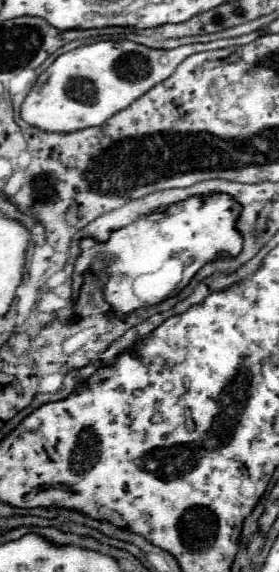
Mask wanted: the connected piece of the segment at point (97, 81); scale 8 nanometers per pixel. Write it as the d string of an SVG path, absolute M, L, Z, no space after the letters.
M260 32L244 34L238 38L222 38L208 44L188 44L174 50L154 50L132 40L104 40L80 46L60 54L36 80L34 88L22 104L20 116L46 132L76 132L90 126L102 126L116 112L128 108L134 100L146 94L152 86L166 80L176 66L190 54L216 50L226 46L250 44Z

